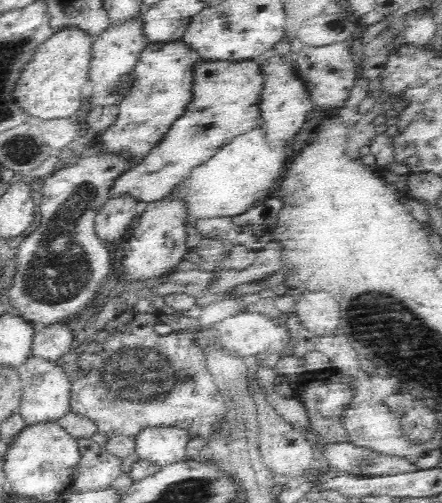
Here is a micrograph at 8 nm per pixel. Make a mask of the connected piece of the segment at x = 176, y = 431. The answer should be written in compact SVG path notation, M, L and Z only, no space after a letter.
M161 427L140 432L135 439L135 454L138 459L148 460L163 468L185 461L190 436L177 427Z

